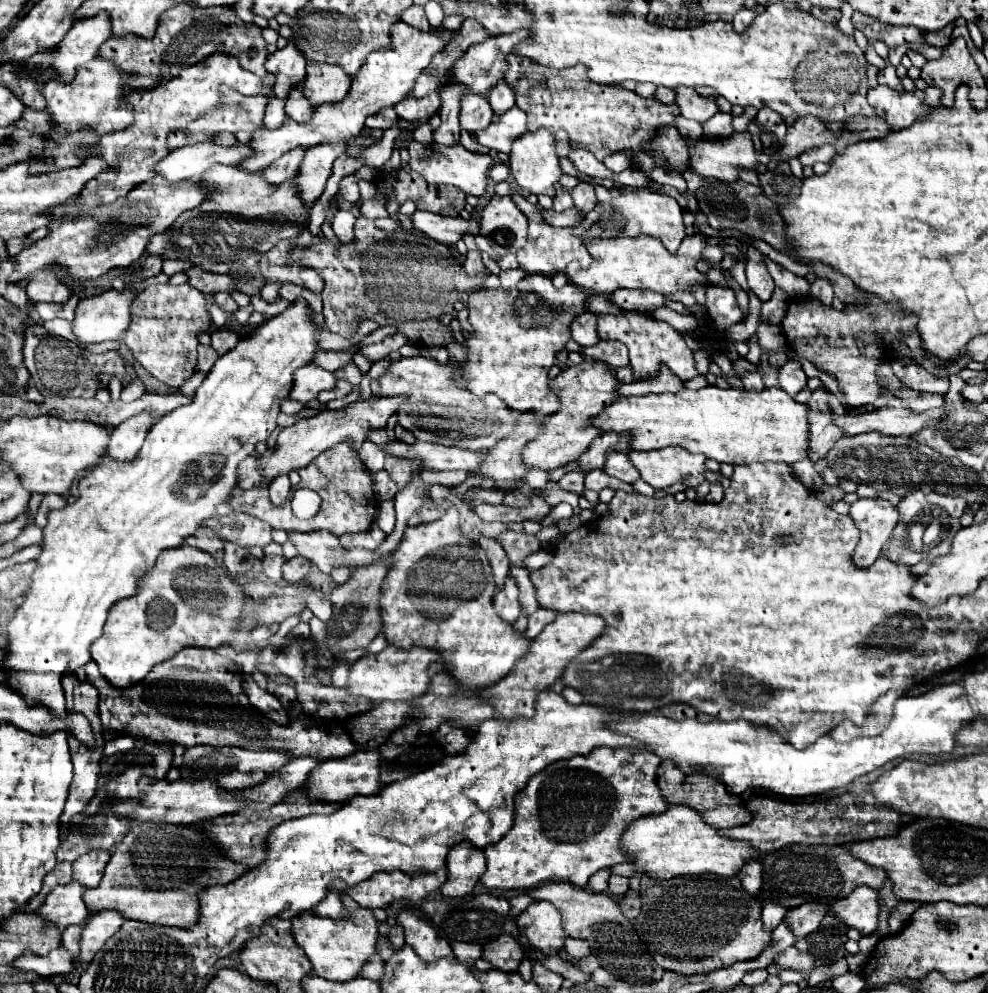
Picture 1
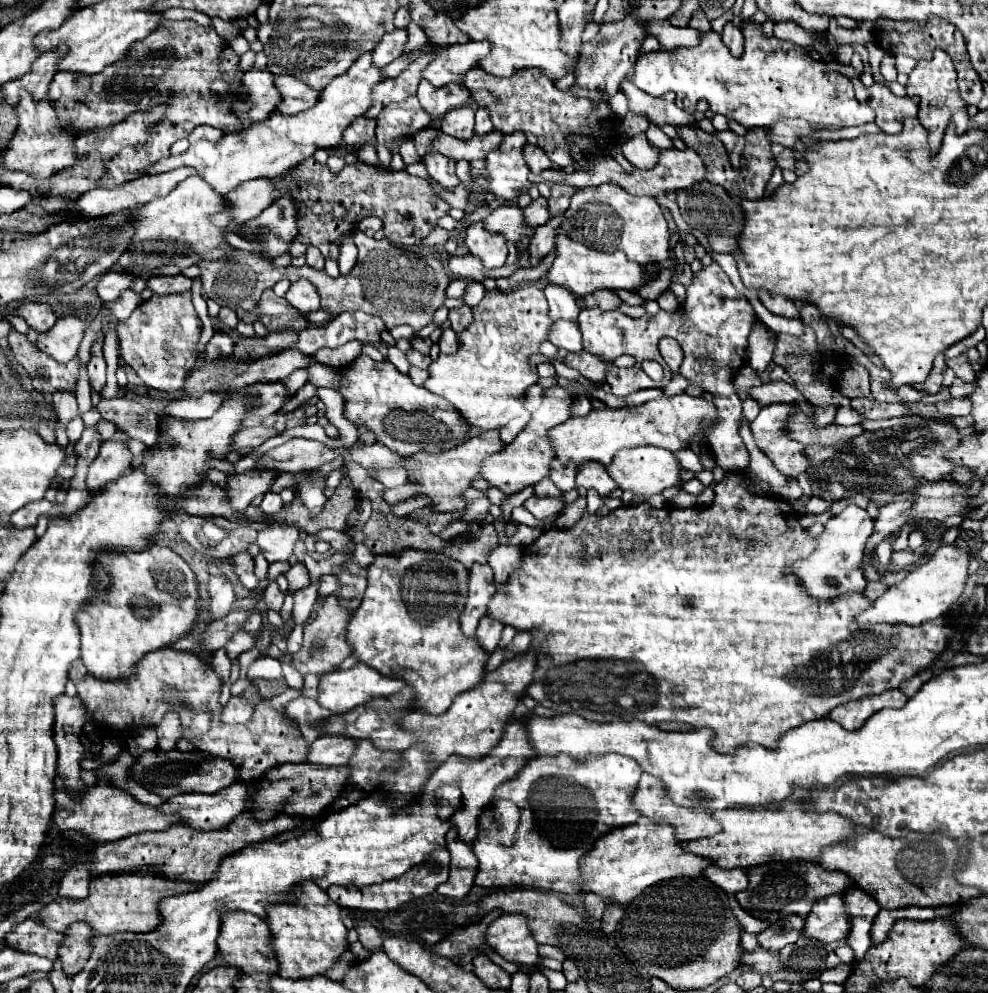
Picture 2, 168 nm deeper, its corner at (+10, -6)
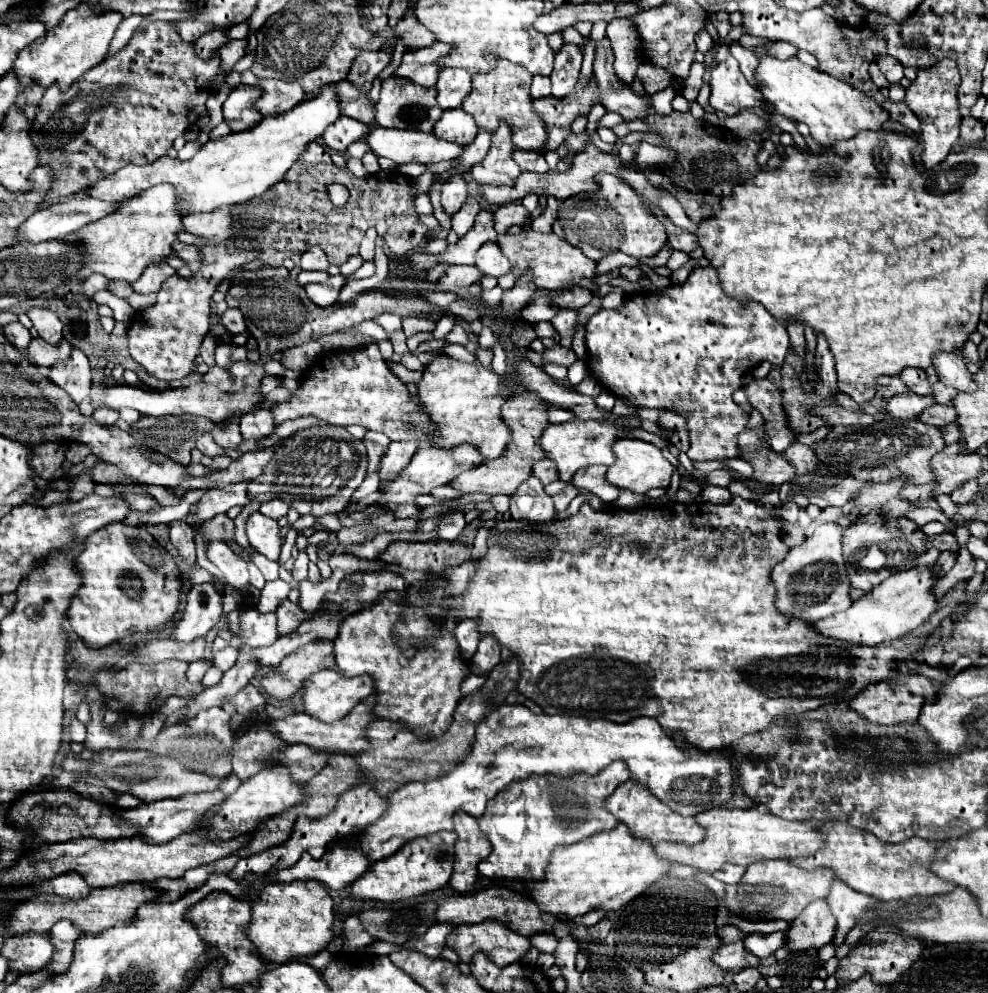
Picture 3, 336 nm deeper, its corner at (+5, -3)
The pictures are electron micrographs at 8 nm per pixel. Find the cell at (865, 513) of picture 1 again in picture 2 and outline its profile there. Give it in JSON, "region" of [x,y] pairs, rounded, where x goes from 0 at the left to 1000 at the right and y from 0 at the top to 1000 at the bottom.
{"region":[[[858,509],[850,519],[844,519],[834,537],[828,541],[828,551],[818,563],[808,565],[800,571],[814,587],[820,599],[842,603],[856,595],[872,595],[877,591],[874,585],[874,549],[879,541],[885,537],[885,523],[879,521],[877,513],[866,509]]]}

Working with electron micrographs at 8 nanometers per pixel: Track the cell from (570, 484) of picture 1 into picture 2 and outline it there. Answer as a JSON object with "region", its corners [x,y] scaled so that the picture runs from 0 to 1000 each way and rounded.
{"region":[[[551,482],[549,486],[543,486],[540,488],[540,496],[545,501],[561,501],[561,503],[569,503],[569,498],[571,498],[557,482]]]}

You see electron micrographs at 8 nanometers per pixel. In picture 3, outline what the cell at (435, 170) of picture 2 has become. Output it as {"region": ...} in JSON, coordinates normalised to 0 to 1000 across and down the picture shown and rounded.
{"region":[[[461,177],[456,179],[454,183],[448,185],[448,193],[446,193],[446,205],[448,205],[448,211],[459,218],[467,211],[469,203],[473,199],[473,185],[469,181],[469,177]]]}

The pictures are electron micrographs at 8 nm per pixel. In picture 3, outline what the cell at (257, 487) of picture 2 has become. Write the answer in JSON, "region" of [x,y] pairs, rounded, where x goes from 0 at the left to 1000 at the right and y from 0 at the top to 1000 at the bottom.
{"region":[[[242,485],[242,487],[234,487],[222,493],[210,493],[205,497],[205,502],[199,506],[199,516],[191,518],[187,522],[187,526],[195,532],[199,532],[201,528],[207,528],[210,524],[214,524],[218,518],[230,516],[236,510],[248,510],[252,506],[250,502],[250,485]]]}

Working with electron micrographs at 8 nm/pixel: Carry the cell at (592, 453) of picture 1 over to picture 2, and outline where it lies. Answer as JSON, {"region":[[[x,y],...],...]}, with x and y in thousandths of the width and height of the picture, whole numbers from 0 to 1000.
{"region":[[[565,462],[557,466],[557,482],[569,494],[577,494],[583,490],[583,476],[585,476],[585,468],[569,468]]]}

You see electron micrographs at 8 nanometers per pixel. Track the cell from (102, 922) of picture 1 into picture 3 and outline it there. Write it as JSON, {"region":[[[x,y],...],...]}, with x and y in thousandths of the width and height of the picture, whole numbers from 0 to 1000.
{"region":[[[60,926],[50,937],[50,943],[52,943],[52,951],[56,951],[56,963],[52,965],[50,971],[56,981],[62,981],[72,973],[74,953],[76,953],[76,947],[82,943],[82,939],[76,933],[72,933],[72,928]]]}

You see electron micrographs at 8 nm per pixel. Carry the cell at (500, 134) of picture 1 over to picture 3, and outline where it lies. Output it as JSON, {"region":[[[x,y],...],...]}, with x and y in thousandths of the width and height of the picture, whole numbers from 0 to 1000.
{"region":[[[384,127],[371,135],[369,143],[380,157],[394,159],[402,167],[414,163],[440,165],[446,161],[463,159],[469,153],[469,147],[444,141],[438,133],[430,135],[418,131],[388,131]]]}

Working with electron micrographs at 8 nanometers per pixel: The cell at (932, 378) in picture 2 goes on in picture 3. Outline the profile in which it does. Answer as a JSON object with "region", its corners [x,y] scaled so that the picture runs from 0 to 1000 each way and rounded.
{"region":[[[918,371],[918,373],[914,373],[910,377],[910,381],[918,387],[918,391],[924,397],[930,397],[930,399],[940,399],[942,397],[942,389],[940,389],[934,373],[930,373],[930,371]]]}

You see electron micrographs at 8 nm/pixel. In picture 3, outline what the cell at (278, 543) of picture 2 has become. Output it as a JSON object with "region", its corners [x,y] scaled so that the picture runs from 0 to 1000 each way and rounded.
{"region":[[[258,516],[250,524],[250,542],[254,550],[270,560],[272,564],[282,564],[284,556],[284,532],[276,522],[266,520],[264,516]]]}

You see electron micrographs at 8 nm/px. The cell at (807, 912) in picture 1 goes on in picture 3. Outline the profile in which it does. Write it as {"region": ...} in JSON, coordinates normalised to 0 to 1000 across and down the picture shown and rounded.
{"region":[[[784,939],[784,941],[758,941],[752,947],[754,957],[760,959],[760,961],[764,961],[766,965],[780,963],[793,951],[795,951],[795,939]]]}

